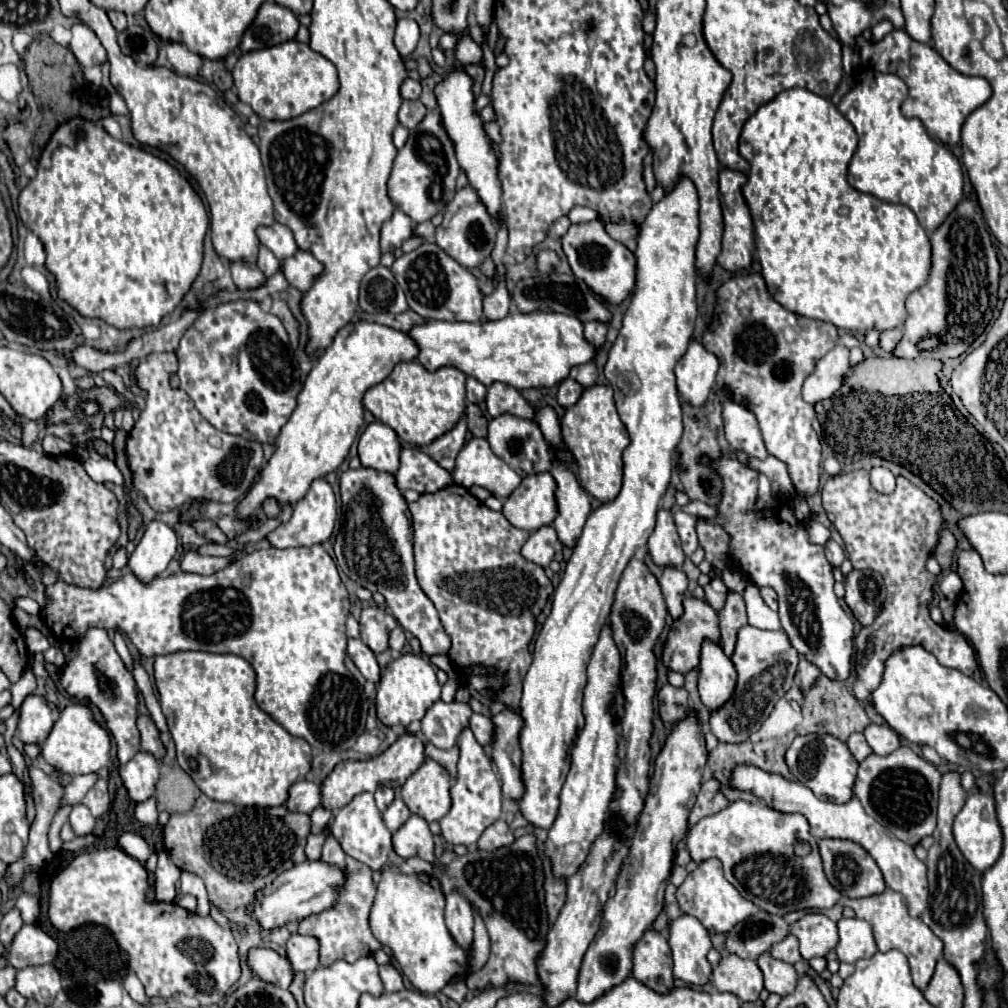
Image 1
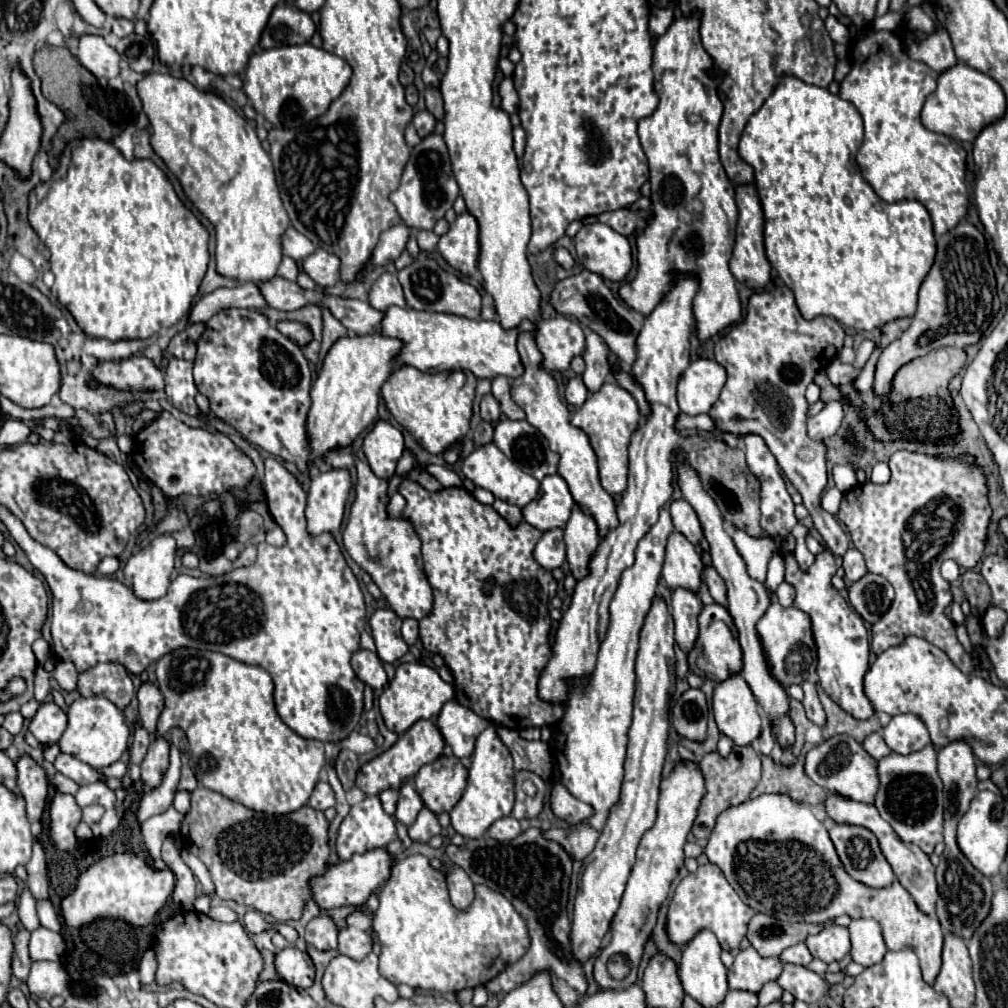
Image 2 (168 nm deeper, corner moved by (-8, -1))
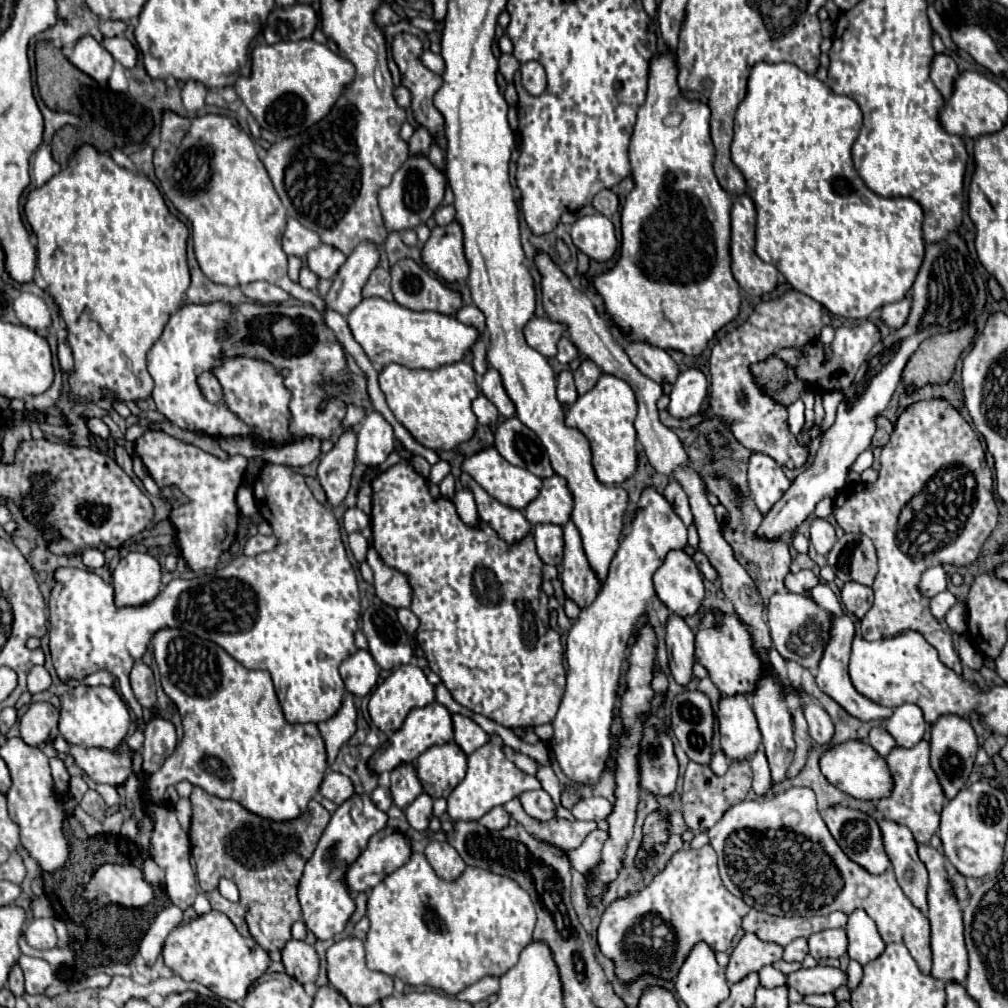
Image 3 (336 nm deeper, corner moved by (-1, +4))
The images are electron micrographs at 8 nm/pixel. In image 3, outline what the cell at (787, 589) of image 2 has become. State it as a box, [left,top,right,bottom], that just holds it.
[785,570,819,592]

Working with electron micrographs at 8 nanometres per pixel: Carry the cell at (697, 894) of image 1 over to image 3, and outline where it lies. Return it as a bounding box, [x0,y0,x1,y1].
[597,844,749,986]

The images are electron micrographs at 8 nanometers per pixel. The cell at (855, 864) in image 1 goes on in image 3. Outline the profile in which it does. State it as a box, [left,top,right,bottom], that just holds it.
[823,806,891,874]

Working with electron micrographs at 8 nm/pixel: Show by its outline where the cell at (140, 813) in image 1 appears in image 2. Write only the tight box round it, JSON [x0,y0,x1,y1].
[138,741,180,823]

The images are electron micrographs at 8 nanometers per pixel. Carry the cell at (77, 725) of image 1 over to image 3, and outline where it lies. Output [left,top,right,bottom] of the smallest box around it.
[59,684,131,748]

